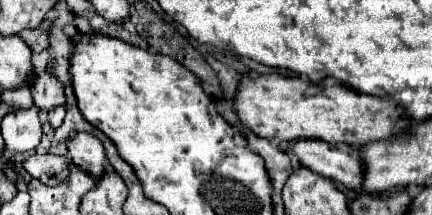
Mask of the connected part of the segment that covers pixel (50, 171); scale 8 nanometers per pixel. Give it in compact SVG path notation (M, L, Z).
M35 154L23 162L23 168L37 180L45 184L59 184L61 180L67 178L69 172L69 160L65 156L55 156L55 154Z

